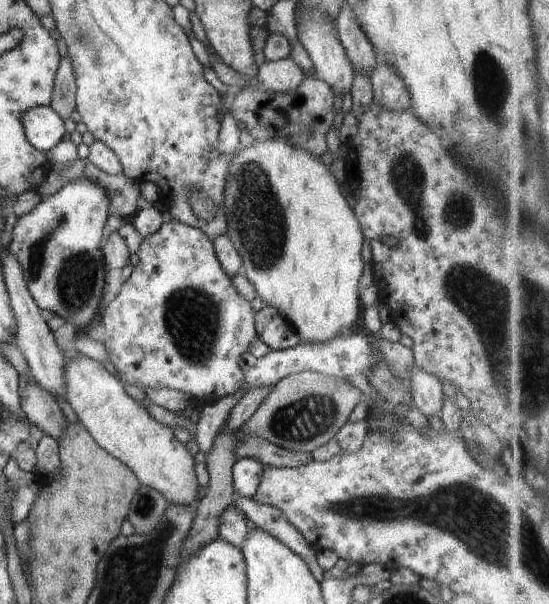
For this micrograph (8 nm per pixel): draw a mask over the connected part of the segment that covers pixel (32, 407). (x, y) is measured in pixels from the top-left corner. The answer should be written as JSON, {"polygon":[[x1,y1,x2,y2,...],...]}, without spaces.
{"polygon":[[35,379,23,388,20,406,21,410,25,412,25,417,41,432,55,440,65,436,68,421,63,411,55,398,51,394,47,394,47,390,43,390]]}

